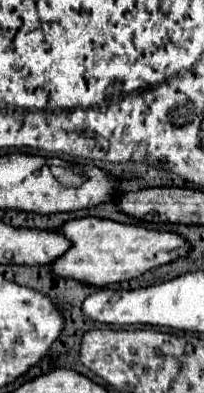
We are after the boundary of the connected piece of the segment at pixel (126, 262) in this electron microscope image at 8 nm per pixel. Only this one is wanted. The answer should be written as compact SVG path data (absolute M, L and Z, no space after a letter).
M74 219L62 225L60 233L64 233L72 241L72 247L64 253L64 257L60 257L60 261L56 259L50 269L60 277L74 277L96 287L140 277L154 267L172 263L188 255L188 241L184 241L184 237L180 237L178 233L144 229L142 225L124 225L110 219Z

